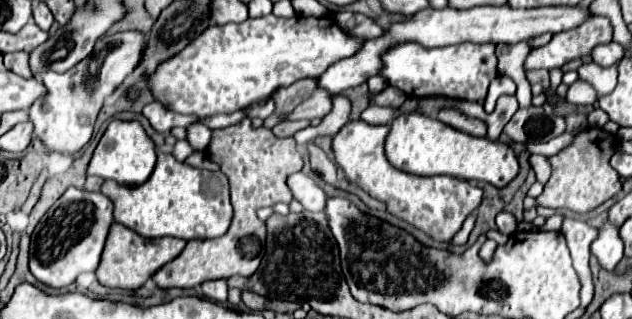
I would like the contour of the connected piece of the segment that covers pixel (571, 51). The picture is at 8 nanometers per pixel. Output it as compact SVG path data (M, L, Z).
M595 17L595 21L587 21L579 29L571 33L557 33L545 47L531 49L525 59L525 71L533 69L559 69L563 63L589 55L593 47L601 43L609 43L613 35L611 23L607 17Z

